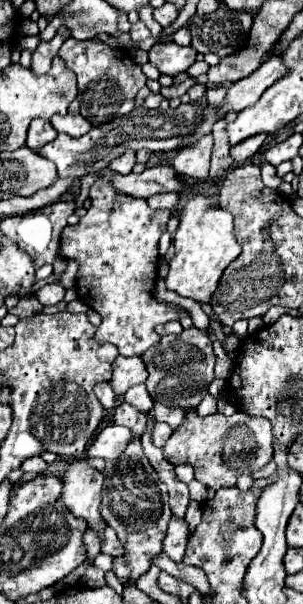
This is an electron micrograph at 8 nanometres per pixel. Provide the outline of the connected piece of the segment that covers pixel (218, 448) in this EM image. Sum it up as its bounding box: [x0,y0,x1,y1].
[163,411,269,491]

